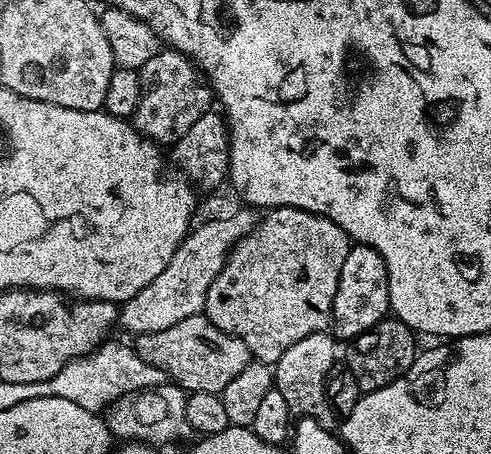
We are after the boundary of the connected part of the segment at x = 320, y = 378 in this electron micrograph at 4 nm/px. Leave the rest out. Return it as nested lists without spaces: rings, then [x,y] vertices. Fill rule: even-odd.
[[[331,332],[306,335],[306,339],[289,347],[286,355],[282,355],[282,359],[278,359],[274,366],[274,388],[282,391],[286,407],[290,407],[292,414],[297,418],[309,417],[317,420],[322,427],[329,430],[338,421],[338,414],[332,409],[326,395],[328,376],[337,364],[336,345],[338,346],[337,338]]]

